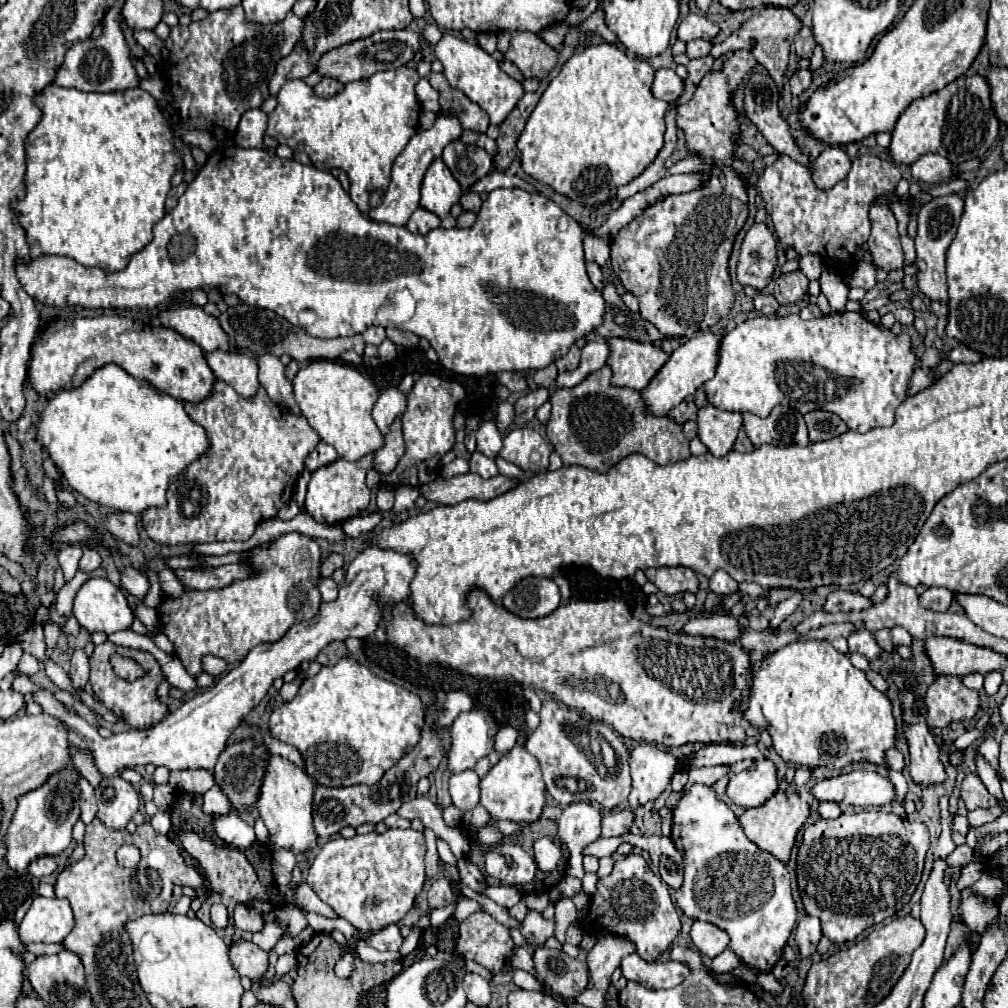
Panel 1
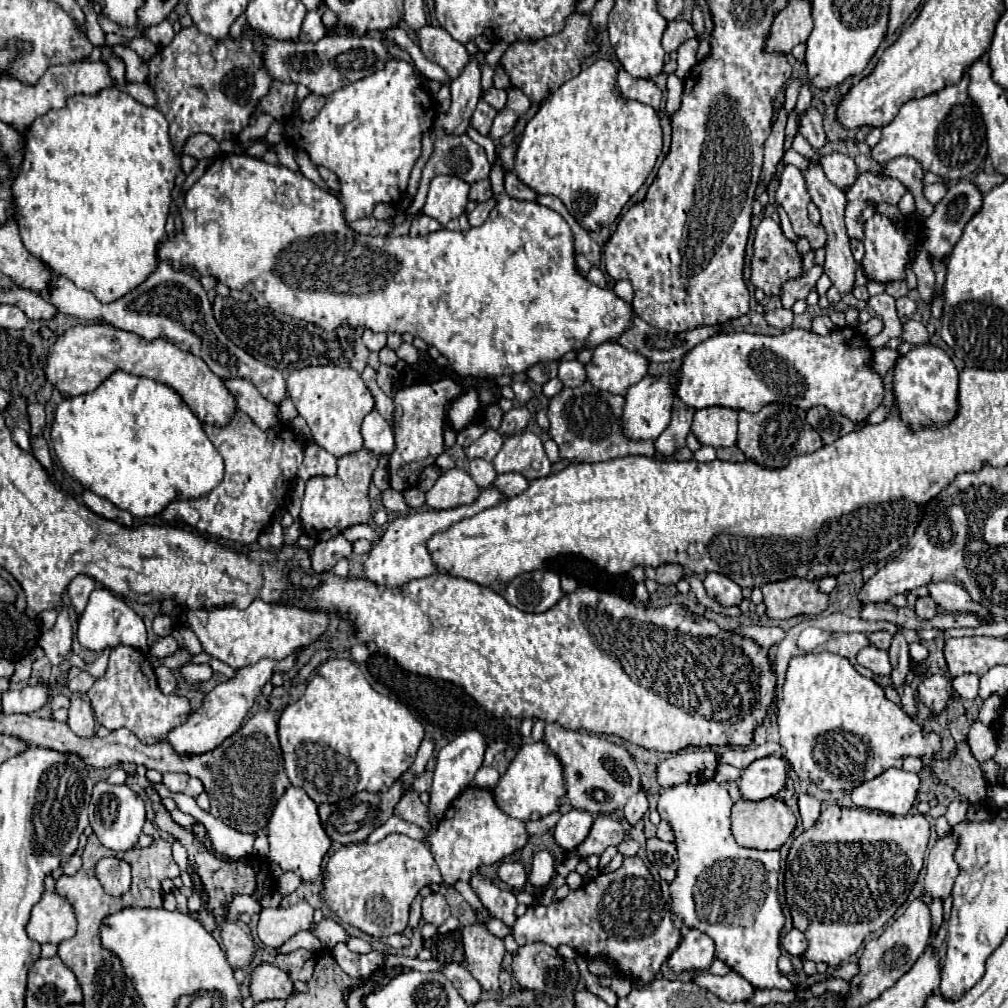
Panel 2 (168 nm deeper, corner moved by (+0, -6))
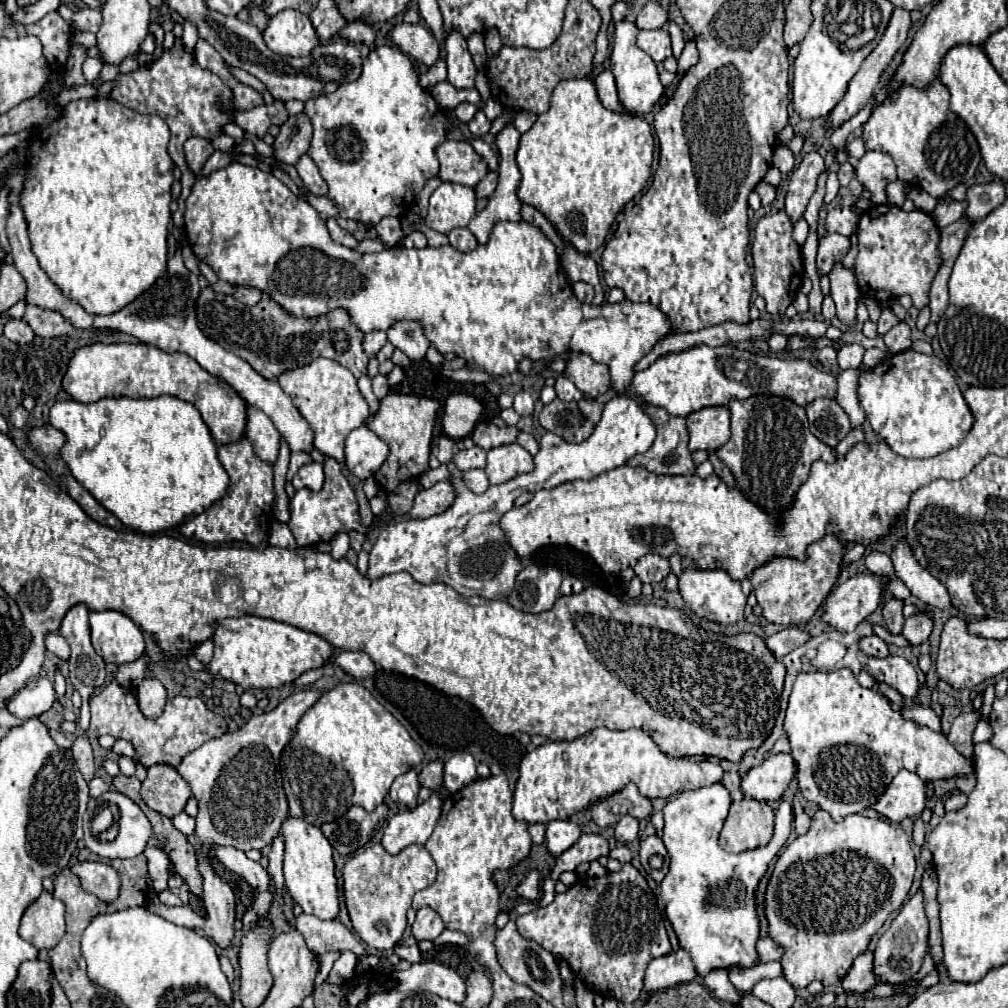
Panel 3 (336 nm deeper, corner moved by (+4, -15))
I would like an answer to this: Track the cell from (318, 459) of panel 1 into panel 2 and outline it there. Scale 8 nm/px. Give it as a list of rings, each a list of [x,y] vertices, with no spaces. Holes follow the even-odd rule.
[[[315,442],[305,448],[305,458],[297,472],[301,480],[309,480],[313,476],[333,476],[335,472],[337,472],[337,458],[333,454],[329,454]]]

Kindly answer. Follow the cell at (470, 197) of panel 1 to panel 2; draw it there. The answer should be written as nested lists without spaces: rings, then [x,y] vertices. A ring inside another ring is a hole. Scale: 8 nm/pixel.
[[[489,178],[471,184],[471,192],[469,192],[469,200],[471,200],[471,202],[487,202],[489,198],[491,198]]]

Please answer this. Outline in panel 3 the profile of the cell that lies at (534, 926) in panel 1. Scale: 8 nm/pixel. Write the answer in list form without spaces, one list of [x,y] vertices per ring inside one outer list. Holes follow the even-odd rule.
[[[623,865],[619,873],[607,873],[603,877],[583,877],[577,879],[565,893],[555,893],[551,905],[535,909],[515,919],[519,933],[525,939],[537,941],[543,949],[561,957],[569,963],[571,971],[595,993],[601,997],[613,997],[621,1003],[635,1003],[641,987],[645,969],[651,959],[671,953],[671,943],[661,919],[661,913],[655,905],[655,893],[649,889],[645,877],[631,865]]]

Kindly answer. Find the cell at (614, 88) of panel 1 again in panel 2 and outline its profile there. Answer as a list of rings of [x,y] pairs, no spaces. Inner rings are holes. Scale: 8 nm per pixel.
[[[595,60],[577,76],[557,88],[527,122],[515,156],[515,174],[537,194],[557,196],[569,214],[585,230],[601,230],[617,220],[629,198],[643,186],[661,154],[661,120],[657,112],[641,102],[627,100],[615,86],[617,66],[611,60]]]

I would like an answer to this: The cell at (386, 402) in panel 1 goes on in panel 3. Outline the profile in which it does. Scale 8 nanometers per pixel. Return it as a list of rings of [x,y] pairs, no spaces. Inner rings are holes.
[[[367,425],[351,431],[345,439],[345,465],[351,475],[369,479],[387,459],[389,447]]]

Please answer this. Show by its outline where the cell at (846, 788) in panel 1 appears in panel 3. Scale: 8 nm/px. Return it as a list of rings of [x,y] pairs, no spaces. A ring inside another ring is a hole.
[[[903,769],[895,775],[893,783],[879,797],[873,809],[885,815],[889,821],[899,823],[905,817],[919,817],[925,809],[925,799],[925,781],[919,775]]]

